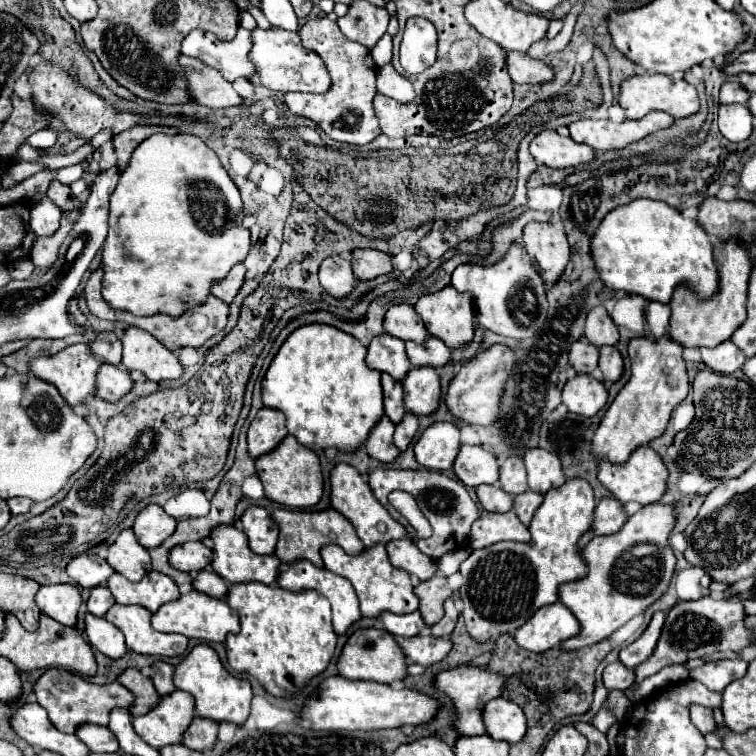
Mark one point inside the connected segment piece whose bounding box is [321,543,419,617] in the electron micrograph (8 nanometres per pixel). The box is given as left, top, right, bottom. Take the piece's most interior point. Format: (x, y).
(380, 587)

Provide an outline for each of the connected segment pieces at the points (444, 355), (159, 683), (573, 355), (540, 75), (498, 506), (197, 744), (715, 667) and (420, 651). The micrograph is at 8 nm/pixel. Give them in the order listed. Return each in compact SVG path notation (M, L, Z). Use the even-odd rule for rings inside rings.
M427 337L423 345L415 345L413 341L405 343L407 357L413 367L441 367L449 361L449 349L443 345L443 341L435 337Z
M155 661L151 665L151 669L155 671L151 681L157 689L159 695L167 695L167 693L173 693L175 691L175 685L173 685L173 665L169 663L163 663L163 661Z
M583 339L575 341L569 351L569 363L577 373L593 373L597 367L599 359L599 349Z
M507 51L507 69L513 83L545 83L553 79L553 69L529 53Z
M479 485L477 499L485 511L505 513L513 507L513 497L509 493L505 493L503 489L499 489L497 485Z
M193 717L191 727L187 727L187 733L183 733L183 745L195 751L213 747L215 739L217 739L215 721L203 721L203 717Z
M725 659L725 661L709 661L703 667L693 669L689 677L707 685L707 689L721 693L731 681L741 679L745 671L747 671L747 663L743 659Z
M421 633L421 635L409 637L409 639L397 637L397 643L409 661L419 663L423 667L429 667L433 663L443 661L453 647L447 637L439 639L439 637L433 637L429 633Z

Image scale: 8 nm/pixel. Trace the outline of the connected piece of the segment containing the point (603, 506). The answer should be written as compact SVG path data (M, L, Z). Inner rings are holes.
M601 499L595 507L595 519L591 529L579 539L577 547L583 549L595 535L611 535L619 531L627 521L627 515L623 513L623 505L617 499Z

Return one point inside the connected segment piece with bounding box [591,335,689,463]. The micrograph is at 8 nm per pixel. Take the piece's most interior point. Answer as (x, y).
(658, 382)

